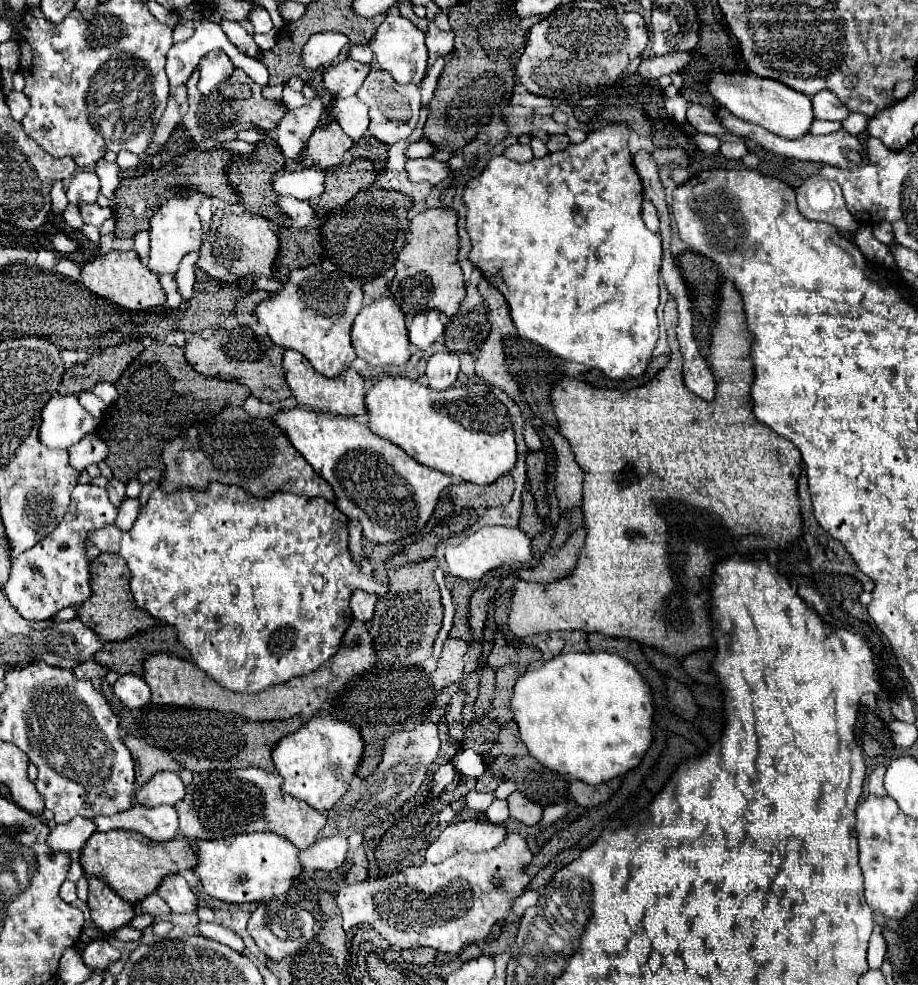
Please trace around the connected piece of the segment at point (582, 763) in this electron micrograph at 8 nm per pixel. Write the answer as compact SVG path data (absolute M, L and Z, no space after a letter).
M567 652L567 654L559 654L555 658L551 658L549 662L545 662L541 668L537 670L529 670L525 672L517 684L515 684L515 692L513 692L513 698L511 698L511 710L513 710L513 716L515 716L515 722L519 726L519 734L521 734L521 740L525 742L525 746L529 748L529 754L535 756L543 766L559 772L559 774L567 774L567 776L573 776L581 782L587 782L587 784L601 784L601 782L609 782L629 770L633 770L645 756L645 752L649 750L651 742L653 742L653 714L655 714L655 704L653 704L653 692L651 692L651 686L645 682L645 678L621 656L617 654L609 654L609 652Z

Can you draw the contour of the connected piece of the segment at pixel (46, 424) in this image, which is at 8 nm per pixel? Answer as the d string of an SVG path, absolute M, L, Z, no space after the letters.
M75 394L53 396L43 408L39 438L49 448L71 448L83 436L93 432L99 418L91 416Z

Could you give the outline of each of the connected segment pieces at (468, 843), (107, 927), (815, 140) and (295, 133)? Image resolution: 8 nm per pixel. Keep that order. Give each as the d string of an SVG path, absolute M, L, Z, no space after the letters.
M467 820L449 824L439 838L427 848L427 862L443 862L465 848L471 852L485 852L495 848L507 836L505 824L491 824L487 820Z
M87 876L87 882L89 882L87 906L91 910L91 918L107 938L113 938L117 928L123 928L133 920L135 908L131 902L123 900L119 894L107 888L105 880L97 876Z
M719 110L719 120L723 122L723 126L731 132L731 134L737 134L739 138L749 138L749 140L755 140L759 142L763 148L767 148L769 152L775 152L783 158L797 158L797 160L809 160L809 162L821 162L821 164L829 164L829 166L839 166L839 168L847 168L849 166L849 160L845 156L845 150L847 148L853 148L857 150L859 154L863 154L863 146L861 142L851 136L849 132L845 130L839 130L835 134L827 134L827 136L813 136L813 134L807 134L805 138L801 140L785 140L785 138L779 138L767 130L763 130L761 126L755 126L755 124L749 124L749 122L743 122L739 118L735 118L729 110Z
M315 96L303 108L289 110L283 116L283 120L279 122L279 126L275 130L275 136L277 136L277 144L281 146L287 160L297 162L303 156L307 138L317 128L321 112L323 112L323 96Z

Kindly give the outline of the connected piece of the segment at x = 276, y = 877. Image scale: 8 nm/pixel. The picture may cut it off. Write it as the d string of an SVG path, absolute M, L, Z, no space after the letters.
M255 832L239 834L223 840L197 842L199 866L195 872L201 878L203 890L223 902L243 904L261 902L275 896L283 896L291 890L295 878L301 874L299 850L279 834Z

